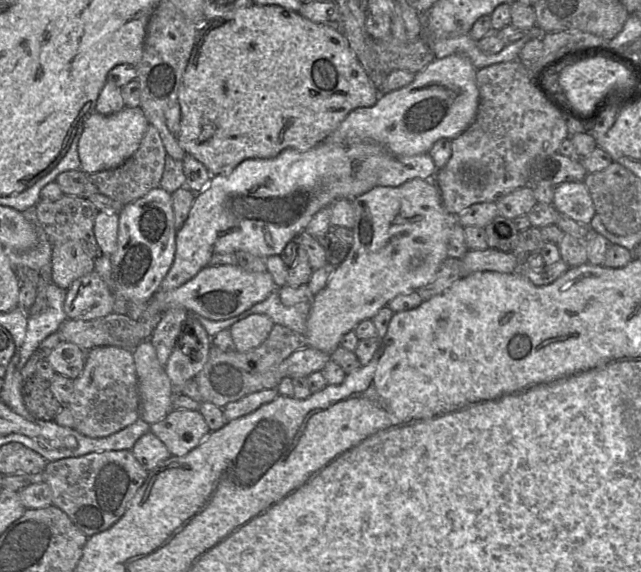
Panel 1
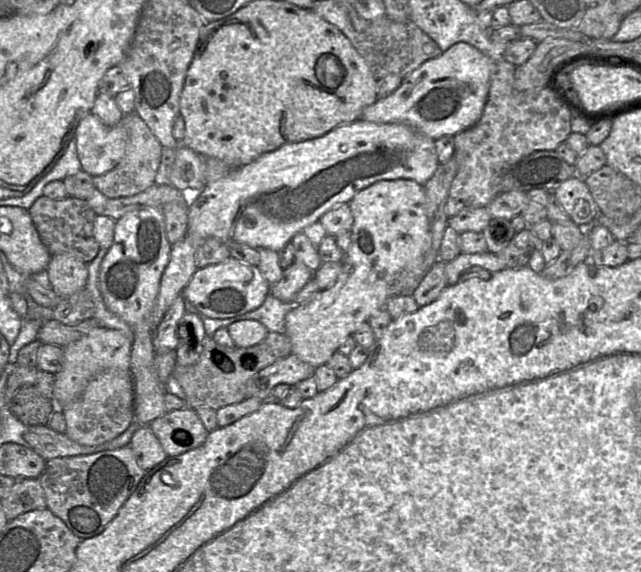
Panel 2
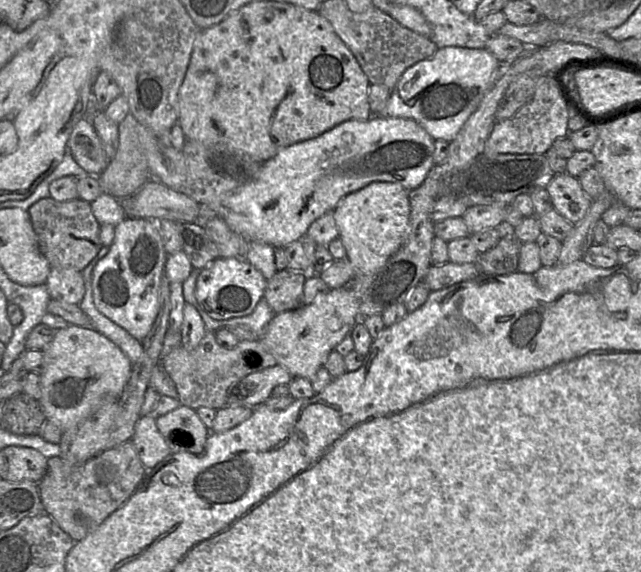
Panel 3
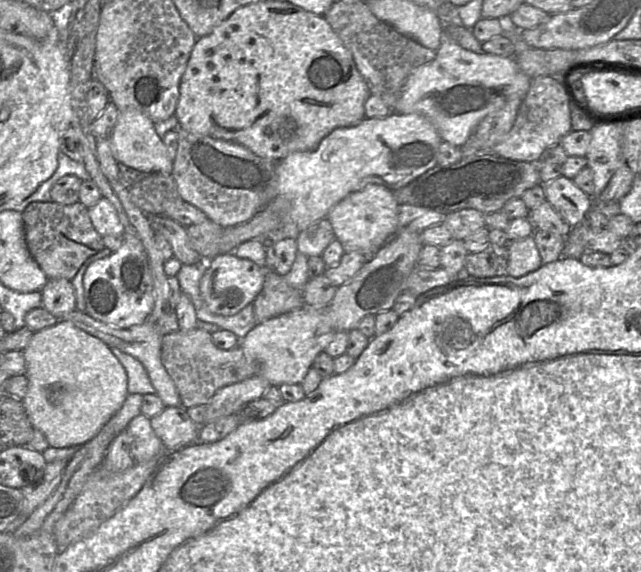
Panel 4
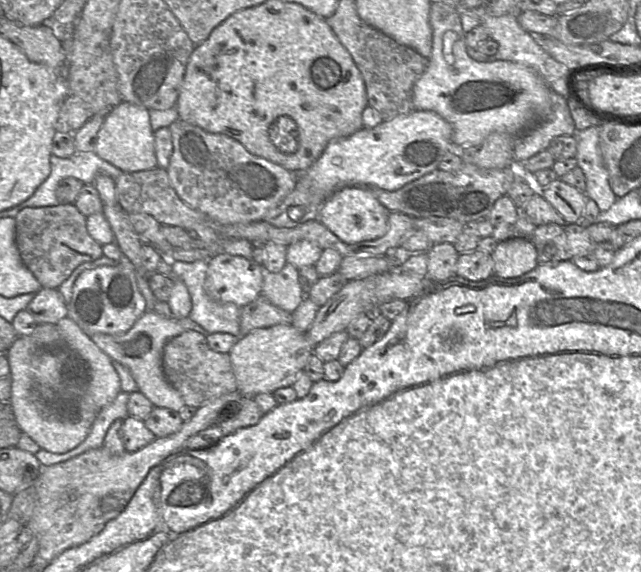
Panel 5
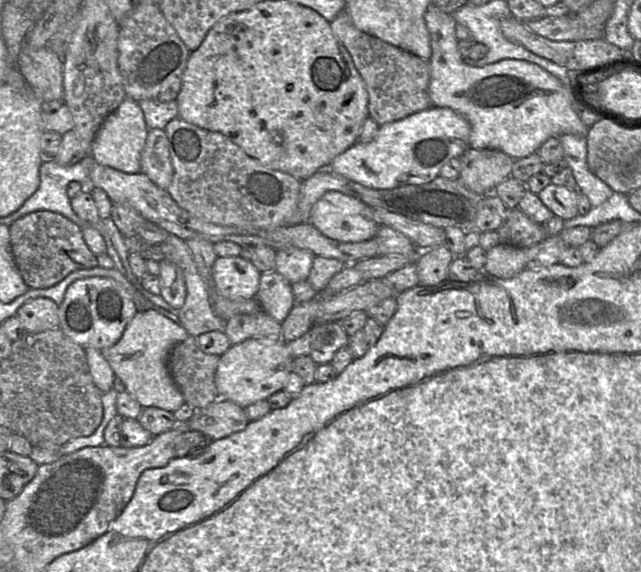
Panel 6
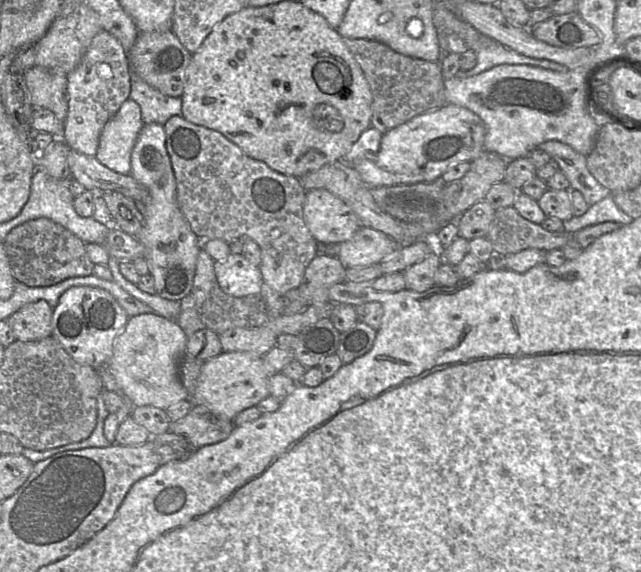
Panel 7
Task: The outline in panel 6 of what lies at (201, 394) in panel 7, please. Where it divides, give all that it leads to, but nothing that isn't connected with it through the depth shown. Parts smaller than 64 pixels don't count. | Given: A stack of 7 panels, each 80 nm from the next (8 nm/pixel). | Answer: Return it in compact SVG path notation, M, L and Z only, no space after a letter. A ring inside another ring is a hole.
M251 338L231 345L219 359L215 384L220 399L230 400L246 408L259 400L266 400L283 390L292 372L293 356L282 340L265 341Z

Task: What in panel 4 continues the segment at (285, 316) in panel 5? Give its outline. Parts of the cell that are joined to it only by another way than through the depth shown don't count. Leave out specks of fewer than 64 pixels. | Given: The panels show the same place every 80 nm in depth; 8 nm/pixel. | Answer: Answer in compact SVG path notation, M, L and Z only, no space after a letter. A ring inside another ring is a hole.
M266 271L264 286L252 302L258 324L303 307L302 291L291 287L284 276Z

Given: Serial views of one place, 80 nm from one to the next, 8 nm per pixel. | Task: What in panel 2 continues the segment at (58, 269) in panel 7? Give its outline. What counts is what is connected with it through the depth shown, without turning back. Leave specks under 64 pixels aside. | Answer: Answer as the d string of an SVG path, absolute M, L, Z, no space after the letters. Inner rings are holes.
M67 196L64 199L38 198L28 210L38 234L50 255L67 253L87 265L97 256L100 246L94 237L96 213L83 199Z

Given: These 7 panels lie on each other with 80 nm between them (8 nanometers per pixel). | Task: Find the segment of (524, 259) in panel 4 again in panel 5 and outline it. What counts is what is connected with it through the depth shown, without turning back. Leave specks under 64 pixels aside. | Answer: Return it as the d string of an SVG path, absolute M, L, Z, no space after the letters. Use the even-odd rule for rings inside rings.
M523 236L499 242L491 256L494 276L501 279L520 277L540 263L536 246L530 238Z

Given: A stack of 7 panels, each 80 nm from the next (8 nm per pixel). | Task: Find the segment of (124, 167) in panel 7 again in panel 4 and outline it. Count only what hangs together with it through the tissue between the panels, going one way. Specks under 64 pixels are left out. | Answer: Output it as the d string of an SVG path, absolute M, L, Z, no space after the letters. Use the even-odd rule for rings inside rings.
M138 110L120 111L109 137L112 154L121 166L143 173L171 175L174 159L156 132L154 122L144 113Z

